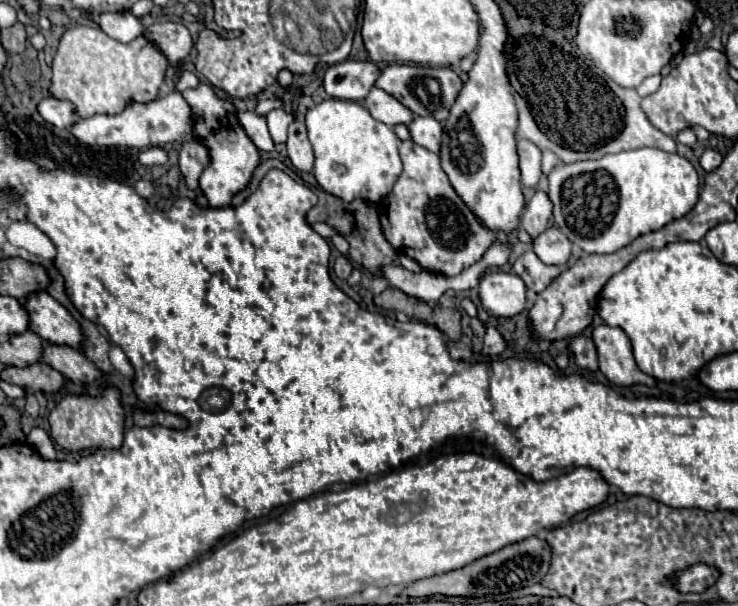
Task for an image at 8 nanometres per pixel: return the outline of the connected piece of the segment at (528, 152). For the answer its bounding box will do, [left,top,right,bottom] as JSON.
[518,139,542,187]

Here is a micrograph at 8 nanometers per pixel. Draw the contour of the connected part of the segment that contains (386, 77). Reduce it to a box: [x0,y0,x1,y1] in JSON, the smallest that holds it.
[376,65,462,123]

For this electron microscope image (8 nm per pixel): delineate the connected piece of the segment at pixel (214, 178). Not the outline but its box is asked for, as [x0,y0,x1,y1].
[182,83,260,207]

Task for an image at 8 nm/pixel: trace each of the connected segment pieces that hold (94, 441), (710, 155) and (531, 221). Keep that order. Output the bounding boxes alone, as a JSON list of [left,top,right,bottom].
[[48,389,124,451],[700,149,722,173],[520,191,552,239]]

